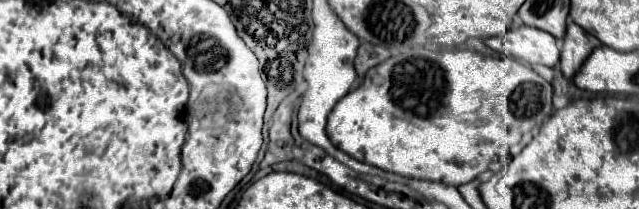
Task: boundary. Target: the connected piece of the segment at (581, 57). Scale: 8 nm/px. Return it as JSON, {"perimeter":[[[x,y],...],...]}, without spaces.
{"perimeter":[[[567,20],[567,34],[563,38],[561,48],[561,62],[559,68],[565,78],[573,78],[573,74],[579,70],[579,66],[585,62],[585,58],[599,46],[601,42],[587,34],[581,26],[577,26],[573,20]]]}

